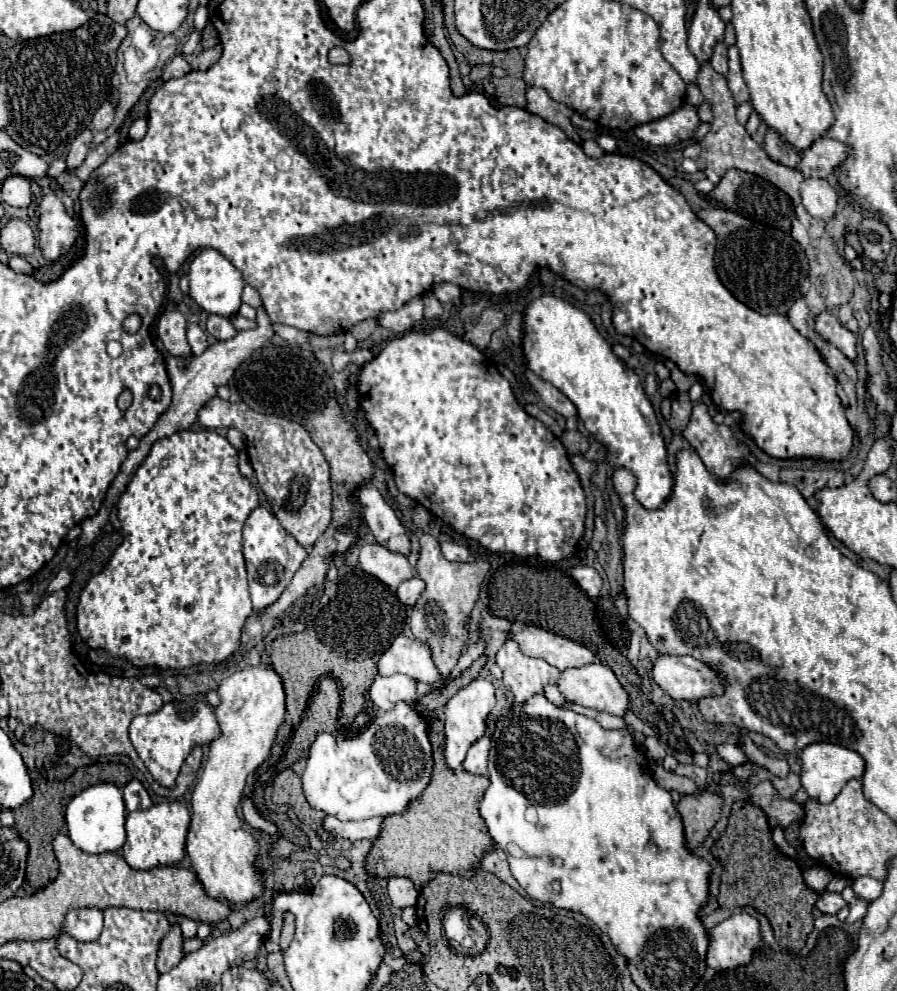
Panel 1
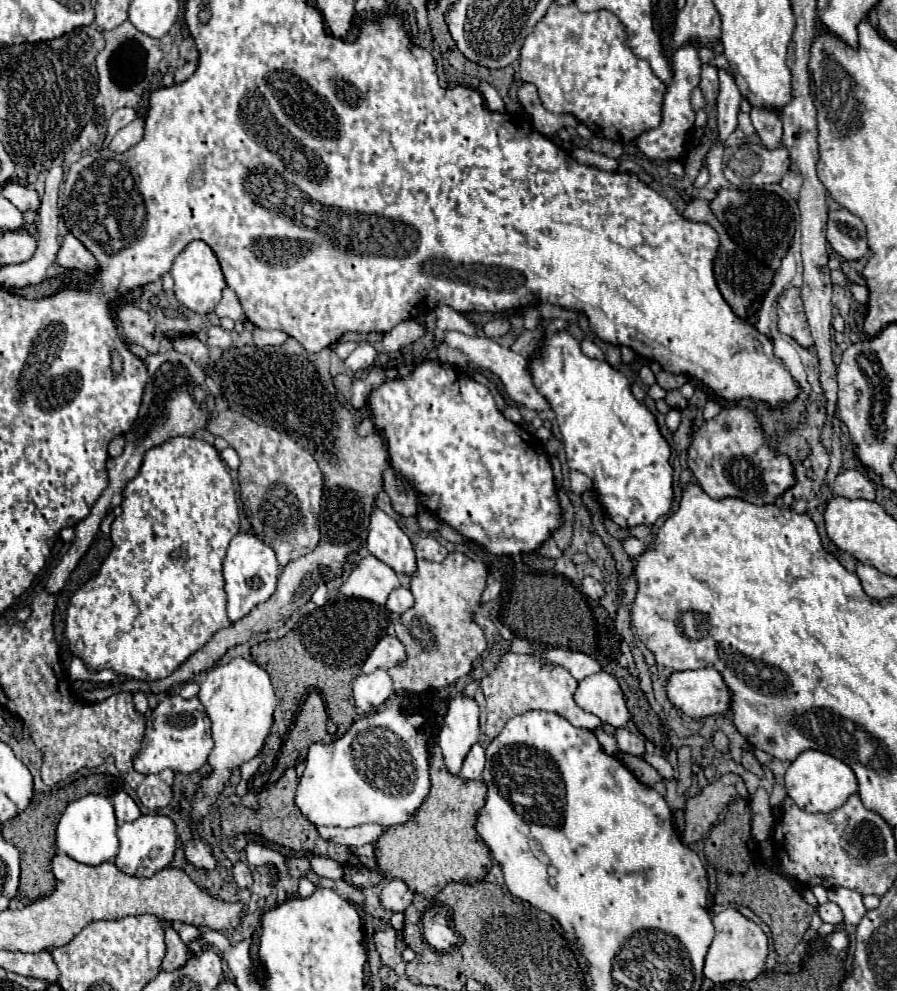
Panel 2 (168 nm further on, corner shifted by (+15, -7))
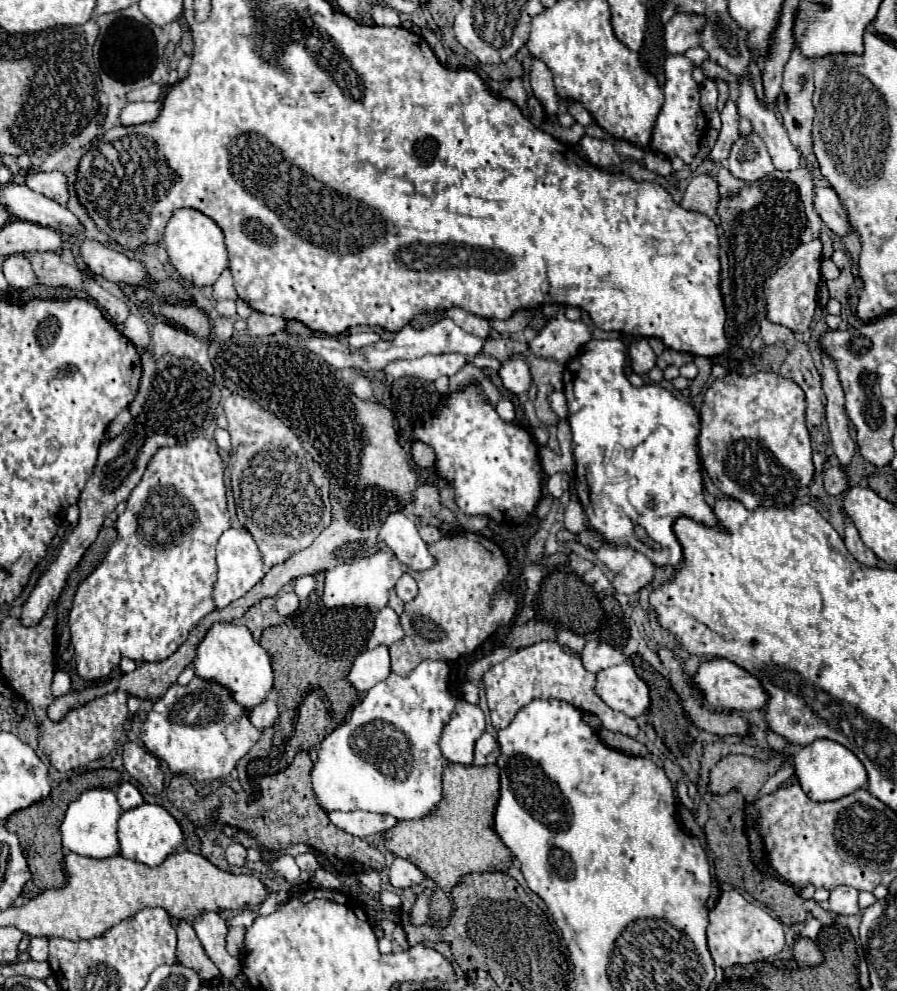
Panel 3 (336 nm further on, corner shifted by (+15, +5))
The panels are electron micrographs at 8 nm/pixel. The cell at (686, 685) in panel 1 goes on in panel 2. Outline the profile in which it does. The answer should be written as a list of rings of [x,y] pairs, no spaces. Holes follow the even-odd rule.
[[[713,666],[675,672],[667,682],[667,696],[691,718],[717,718],[731,710],[731,690]]]

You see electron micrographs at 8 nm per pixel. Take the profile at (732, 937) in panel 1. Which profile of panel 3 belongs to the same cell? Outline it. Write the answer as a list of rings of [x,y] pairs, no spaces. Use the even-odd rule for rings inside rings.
[[[729,890],[721,894],[717,906],[709,914],[707,946],[715,966],[725,970],[729,966],[745,966],[751,962],[759,962],[781,952],[781,948],[785,946],[785,934],[779,920],[775,920],[763,908],[747,902],[737,890]]]

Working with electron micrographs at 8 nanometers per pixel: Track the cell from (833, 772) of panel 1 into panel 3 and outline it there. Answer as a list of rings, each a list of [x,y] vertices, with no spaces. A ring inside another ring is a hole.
[[[815,740],[799,748],[793,754],[793,768],[801,788],[813,802],[837,800],[867,786],[867,772],[859,762],[859,758],[851,750],[847,750],[845,746],[833,740]]]

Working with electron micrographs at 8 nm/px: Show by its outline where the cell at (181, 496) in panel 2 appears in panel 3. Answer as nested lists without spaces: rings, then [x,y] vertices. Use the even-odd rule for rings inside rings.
[[[197,436],[197,438],[193,438],[193,440],[185,442],[185,444],[177,444],[177,446],[161,446],[157,450],[157,454],[149,460],[141,482],[133,488],[131,496],[127,498],[127,510],[115,522],[117,540],[109,548],[103,562],[79,584],[79,588],[75,592],[75,598],[73,598],[73,608],[69,612],[69,630],[71,630],[71,644],[75,648],[77,672],[79,672],[81,678],[85,678],[85,680],[105,678],[119,664],[119,658],[131,658],[137,664],[161,662],[161,660],[169,658],[181,646],[181,642],[185,642],[185,638],[189,636],[189,630],[193,630],[193,626],[197,626],[197,622],[201,618],[205,618],[205,614],[211,614],[217,608],[215,602],[213,602],[213,582],[217,582],[215,546],[217,546],[219,536],[231,526],[231,516],[229,516],[227,498],[225,498],[223,470],[225,468],[223,468],[223,460],[221,460],[221,456],[217,452],[217,444],[203,438],[203,436]]]

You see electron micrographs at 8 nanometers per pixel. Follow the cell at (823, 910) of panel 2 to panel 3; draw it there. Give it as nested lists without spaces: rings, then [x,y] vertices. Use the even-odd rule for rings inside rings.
[[[837,886],[829,896],[829,908],[835,914],[859,914],[857,890],[851,886]]]

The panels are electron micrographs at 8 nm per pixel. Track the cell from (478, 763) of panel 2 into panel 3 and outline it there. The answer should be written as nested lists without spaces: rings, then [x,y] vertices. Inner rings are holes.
[[[483,734],[477,742],[475,742],[475,758],[473,764],[477,766],[487,766],[487,764],[495,764],[495,760],[499,758],[499,746],[497,740],[491,734]]]

